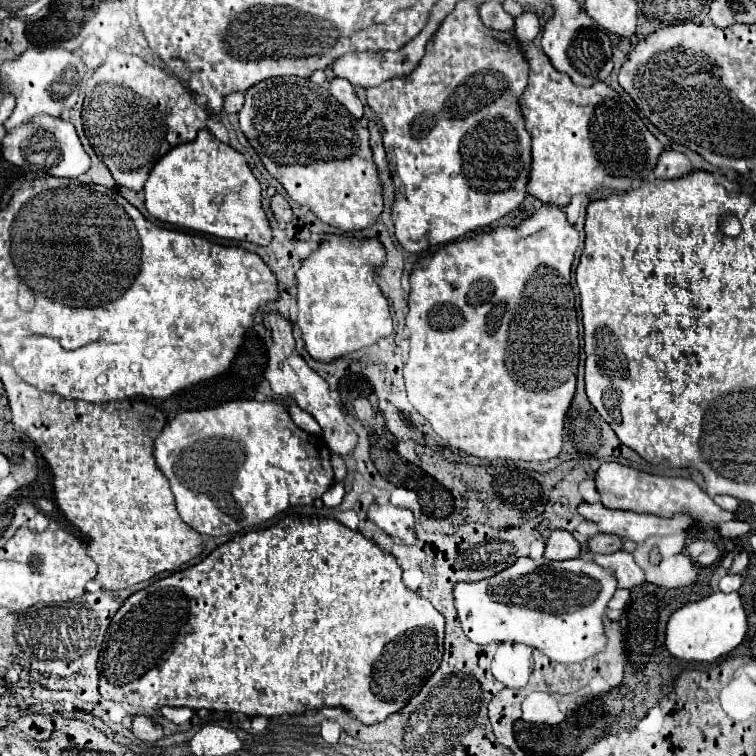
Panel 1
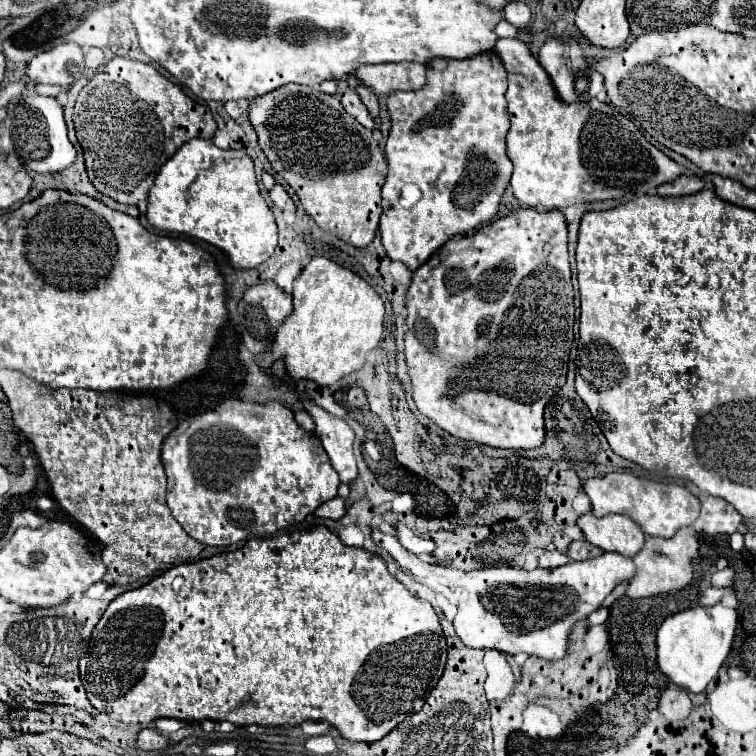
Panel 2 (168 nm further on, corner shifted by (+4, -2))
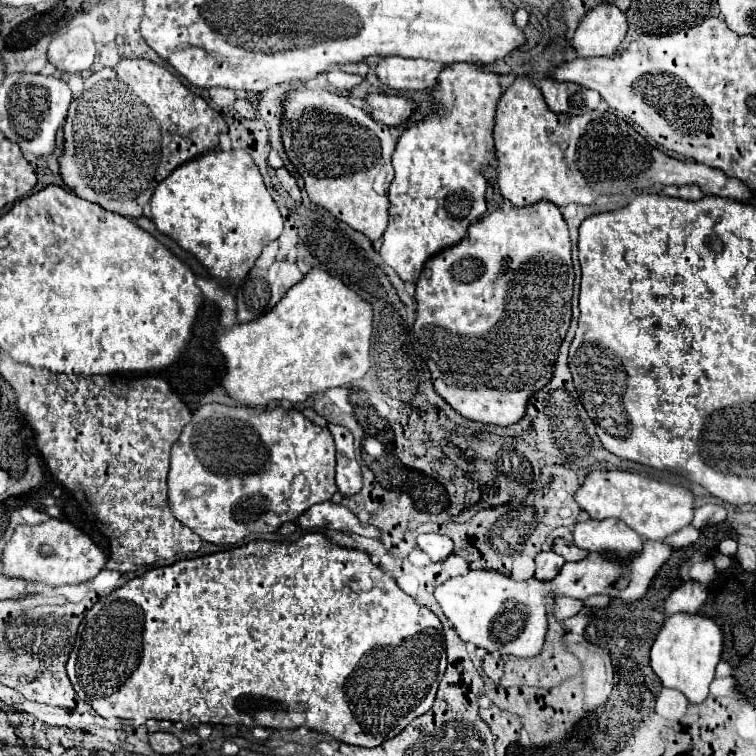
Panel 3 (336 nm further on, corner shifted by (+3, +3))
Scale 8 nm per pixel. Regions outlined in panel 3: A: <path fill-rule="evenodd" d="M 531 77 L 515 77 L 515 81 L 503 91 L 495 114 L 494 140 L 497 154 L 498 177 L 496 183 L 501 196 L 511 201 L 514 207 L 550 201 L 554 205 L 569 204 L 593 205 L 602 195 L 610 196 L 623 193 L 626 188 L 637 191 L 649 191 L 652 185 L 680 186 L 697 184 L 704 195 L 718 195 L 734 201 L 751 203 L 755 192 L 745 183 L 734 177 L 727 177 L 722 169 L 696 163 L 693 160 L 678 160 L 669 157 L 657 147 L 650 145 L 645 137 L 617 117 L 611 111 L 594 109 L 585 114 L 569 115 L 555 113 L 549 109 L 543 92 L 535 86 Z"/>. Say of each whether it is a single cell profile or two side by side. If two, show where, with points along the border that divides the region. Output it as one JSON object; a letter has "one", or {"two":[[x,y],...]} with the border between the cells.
{"A":"one"}

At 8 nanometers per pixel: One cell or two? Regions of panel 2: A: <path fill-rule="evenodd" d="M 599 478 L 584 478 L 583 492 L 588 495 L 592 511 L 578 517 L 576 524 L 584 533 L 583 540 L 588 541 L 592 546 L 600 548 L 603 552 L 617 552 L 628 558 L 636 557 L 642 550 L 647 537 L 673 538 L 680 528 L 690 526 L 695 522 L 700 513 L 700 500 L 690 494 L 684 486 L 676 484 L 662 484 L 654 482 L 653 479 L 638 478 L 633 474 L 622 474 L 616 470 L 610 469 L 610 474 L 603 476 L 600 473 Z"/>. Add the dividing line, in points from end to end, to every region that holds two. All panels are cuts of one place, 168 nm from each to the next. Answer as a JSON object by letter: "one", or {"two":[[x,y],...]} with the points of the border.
{"A":{"two":[[590,512],[597,517],[610,513],[625,514],[639,527],[646,537]]}}

